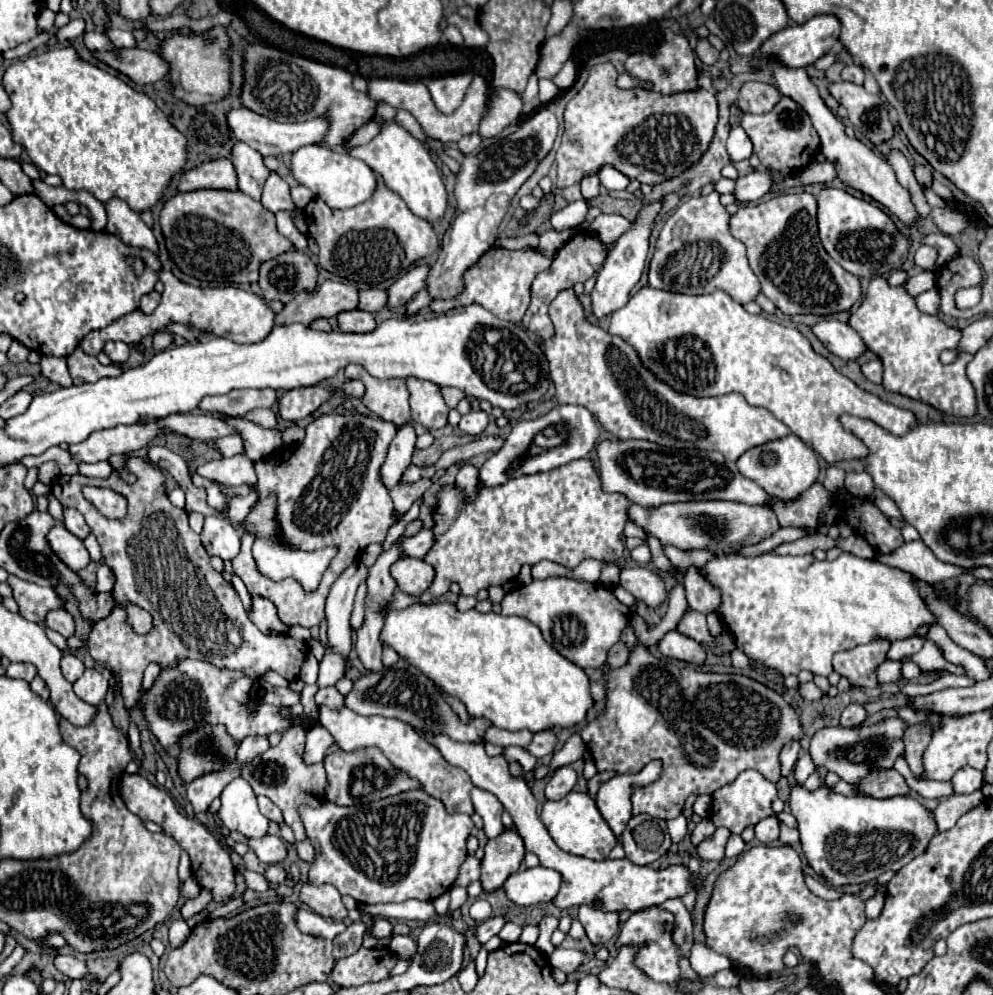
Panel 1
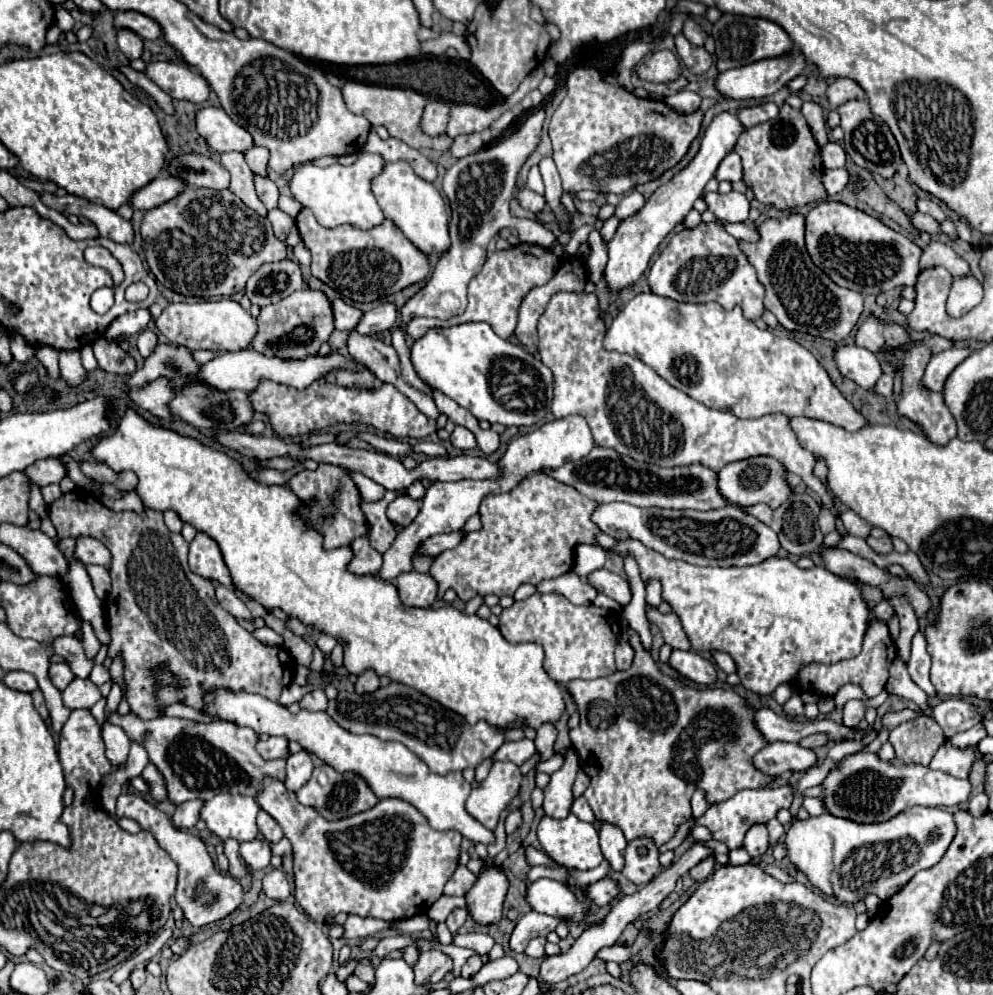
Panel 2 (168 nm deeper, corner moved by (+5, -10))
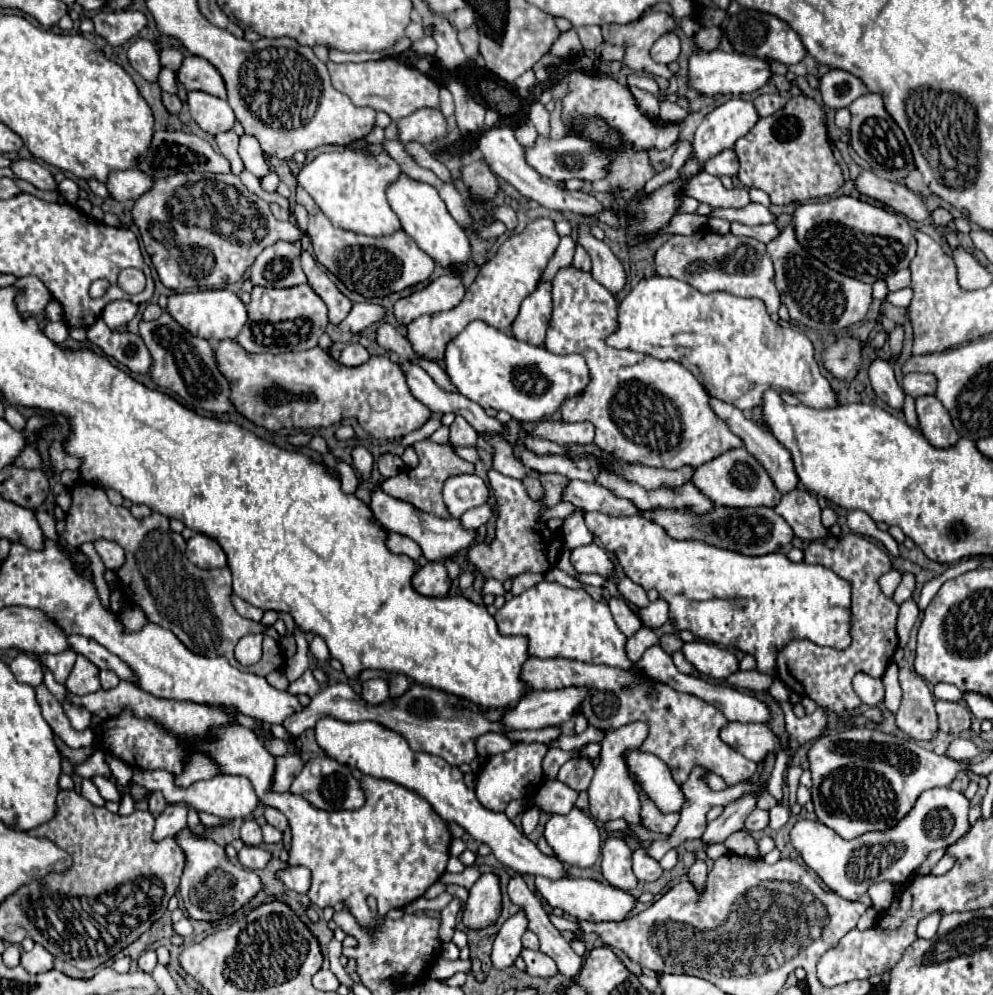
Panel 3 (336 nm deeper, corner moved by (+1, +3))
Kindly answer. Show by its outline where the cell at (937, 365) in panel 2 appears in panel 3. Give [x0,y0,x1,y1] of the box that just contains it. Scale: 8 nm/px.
[903,373,937,399]

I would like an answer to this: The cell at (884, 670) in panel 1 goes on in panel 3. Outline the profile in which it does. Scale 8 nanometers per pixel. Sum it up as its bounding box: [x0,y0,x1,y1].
[937,701,971,735]

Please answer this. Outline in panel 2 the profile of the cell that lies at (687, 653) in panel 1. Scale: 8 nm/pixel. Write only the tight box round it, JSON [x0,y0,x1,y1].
[669,650,715,684]

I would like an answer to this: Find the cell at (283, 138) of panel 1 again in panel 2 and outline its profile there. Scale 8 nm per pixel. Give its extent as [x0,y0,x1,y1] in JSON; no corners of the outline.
[197,108,255,152]

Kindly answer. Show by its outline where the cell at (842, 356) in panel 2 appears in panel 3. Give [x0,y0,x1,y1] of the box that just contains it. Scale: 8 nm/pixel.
[869,359,905,409]

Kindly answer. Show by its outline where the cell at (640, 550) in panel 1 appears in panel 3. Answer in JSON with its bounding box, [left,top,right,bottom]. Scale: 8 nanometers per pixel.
[585,513,851,675]

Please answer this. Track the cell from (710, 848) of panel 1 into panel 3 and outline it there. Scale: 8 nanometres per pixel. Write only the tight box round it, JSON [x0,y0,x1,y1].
[687,861,707,893]

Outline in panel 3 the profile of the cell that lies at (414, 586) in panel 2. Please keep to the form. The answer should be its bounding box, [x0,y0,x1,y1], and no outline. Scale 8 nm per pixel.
[413,563,451,597]

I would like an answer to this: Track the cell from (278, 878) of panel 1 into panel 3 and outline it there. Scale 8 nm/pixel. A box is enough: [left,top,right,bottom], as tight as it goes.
[279,867,311,893]

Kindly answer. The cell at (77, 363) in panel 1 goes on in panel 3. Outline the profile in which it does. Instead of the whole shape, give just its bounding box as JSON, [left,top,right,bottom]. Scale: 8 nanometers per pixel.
[139,311,233,413]

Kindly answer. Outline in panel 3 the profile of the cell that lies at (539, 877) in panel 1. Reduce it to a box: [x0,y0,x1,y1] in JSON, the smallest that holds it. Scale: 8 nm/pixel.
[535,877,637,922]

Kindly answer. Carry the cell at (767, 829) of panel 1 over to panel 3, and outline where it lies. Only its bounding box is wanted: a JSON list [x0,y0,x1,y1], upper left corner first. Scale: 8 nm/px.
[745,809,769,831]

